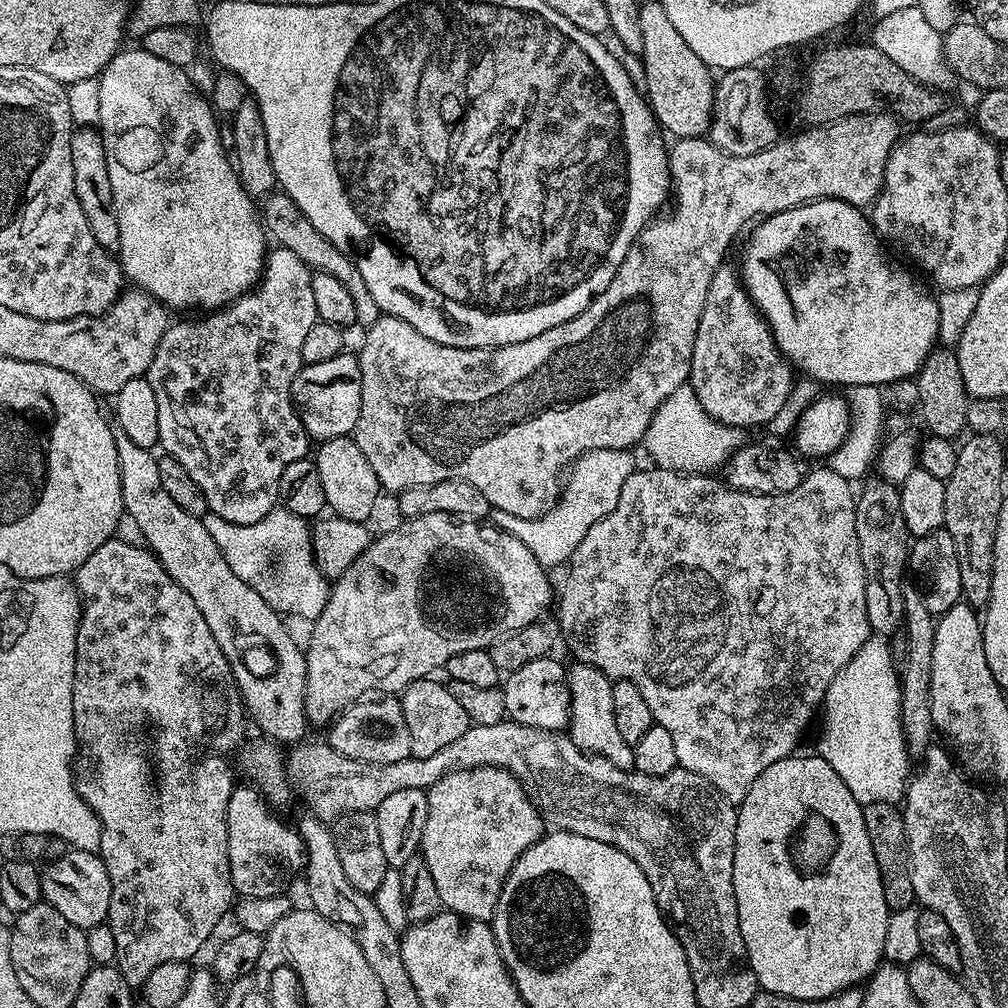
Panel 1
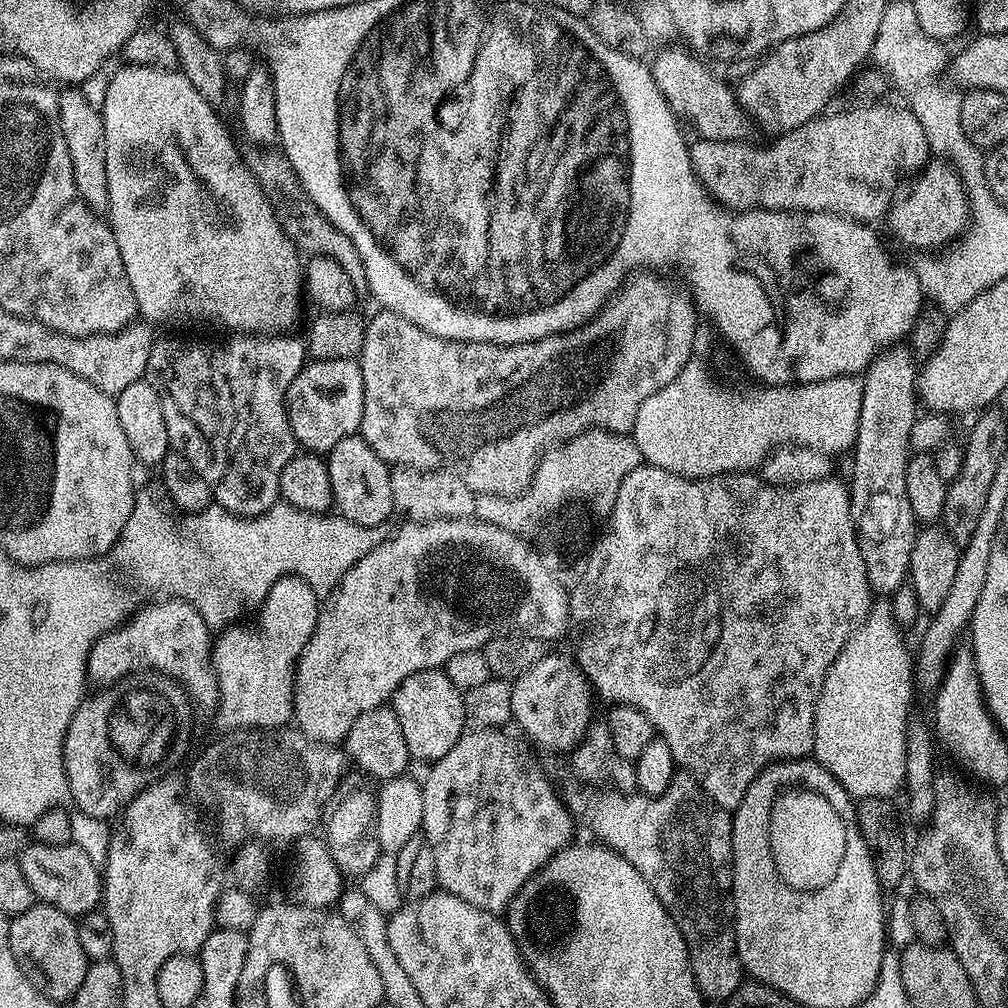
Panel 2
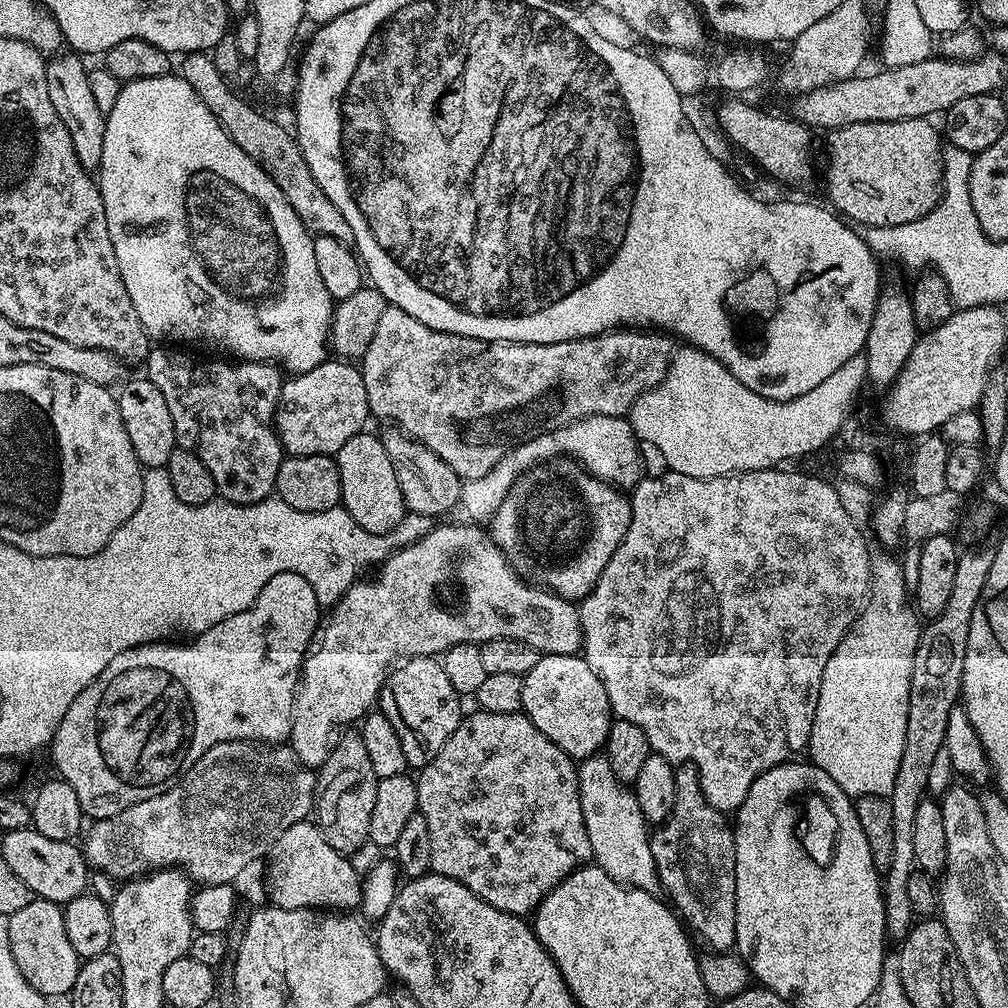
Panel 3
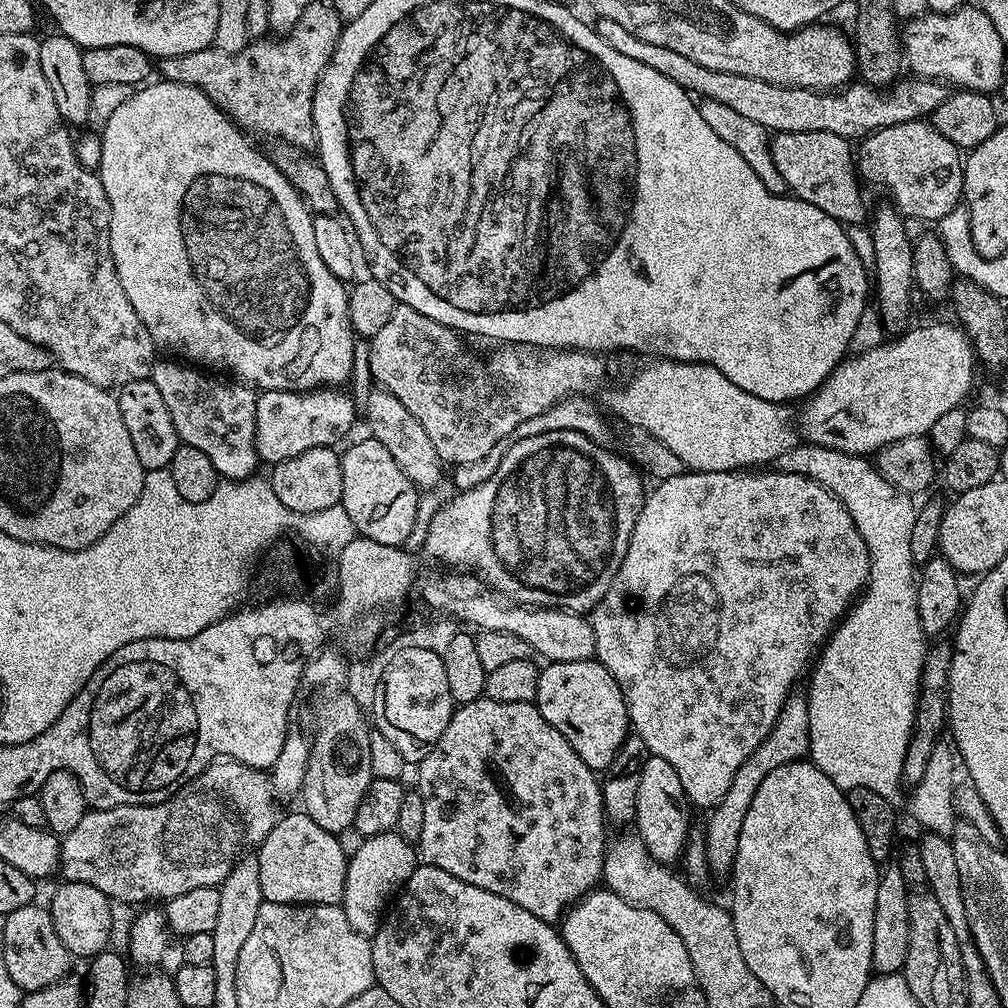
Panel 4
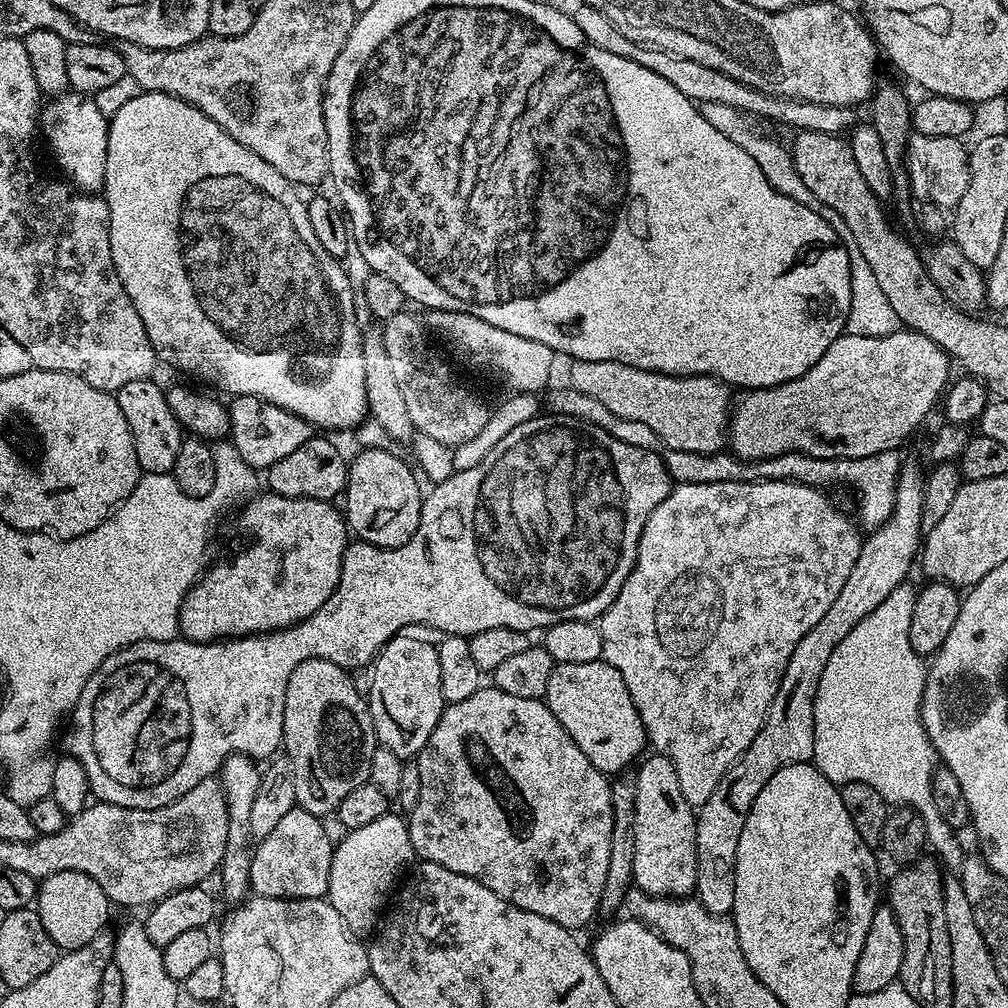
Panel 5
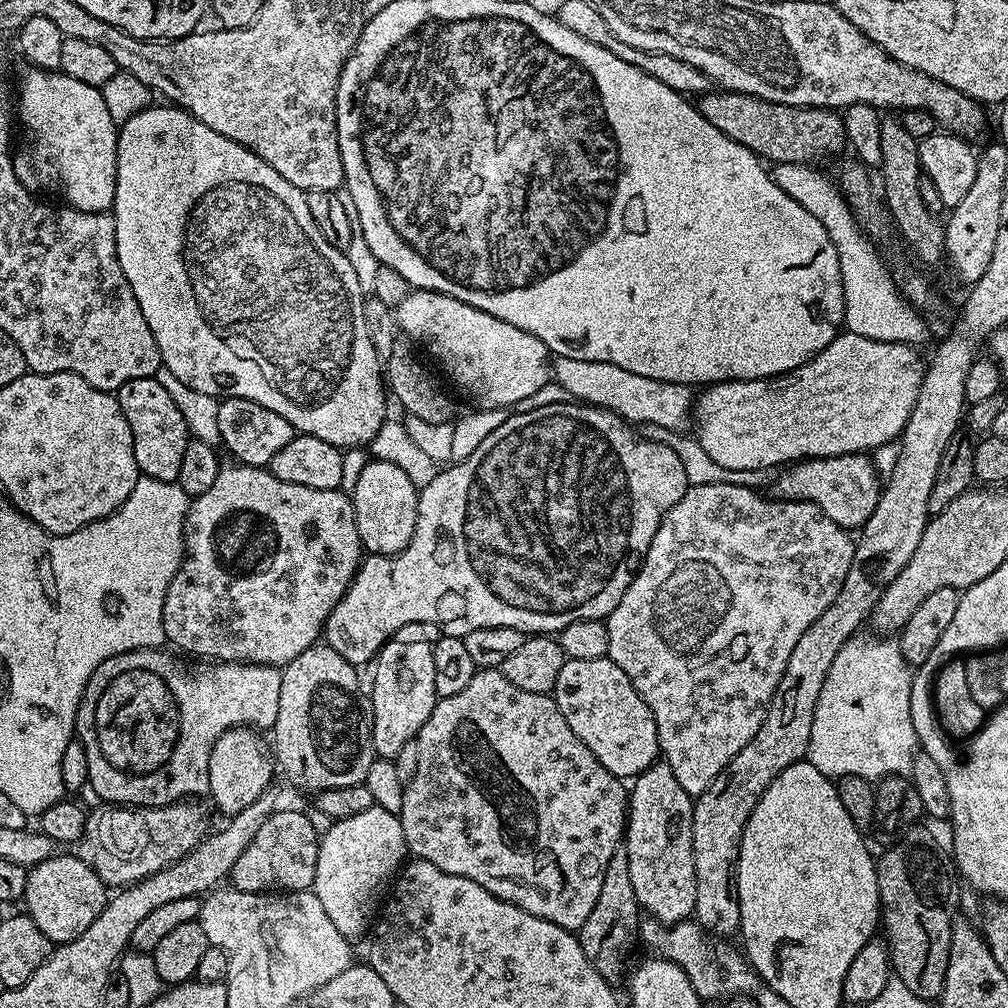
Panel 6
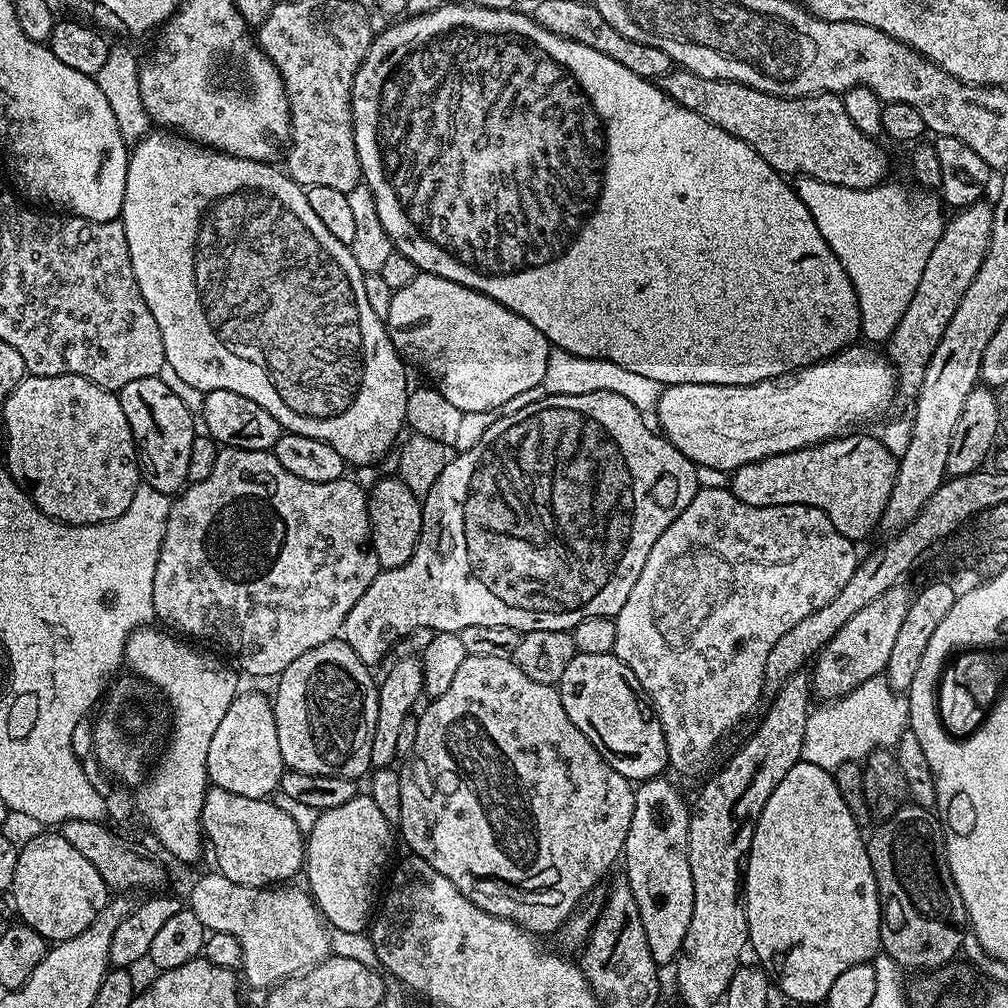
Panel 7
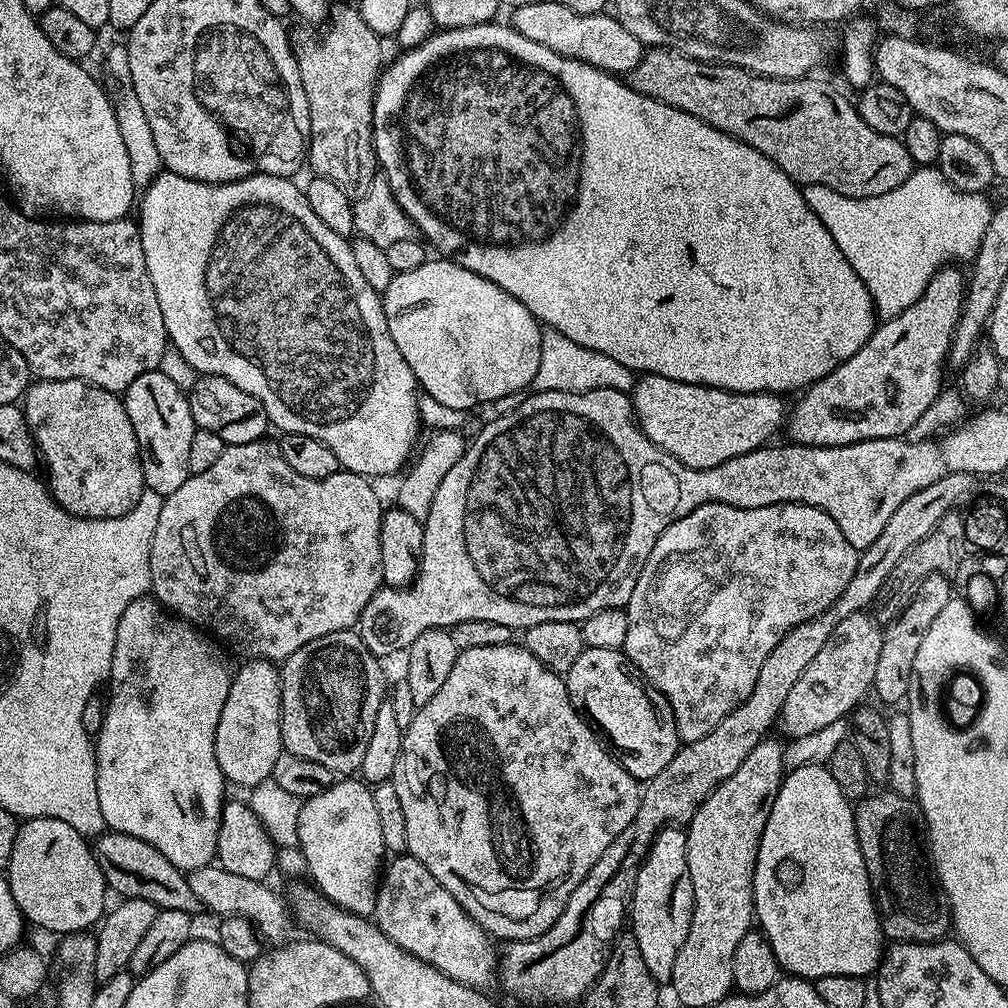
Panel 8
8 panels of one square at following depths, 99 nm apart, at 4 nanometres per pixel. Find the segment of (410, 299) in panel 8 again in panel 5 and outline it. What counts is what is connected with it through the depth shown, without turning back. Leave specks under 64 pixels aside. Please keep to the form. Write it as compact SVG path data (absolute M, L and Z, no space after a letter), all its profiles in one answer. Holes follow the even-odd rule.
M429 311L426 327L429 333L437 337L440 335L448 343L449 353L452 351L458 359L465 360L470 367L480 372L497 376L517 393L540 394L540 391L543 393L549 387L547 384L552 376L552 363L558 360L558 356L550 346L542 346L542 342L518 338L518 334L510 334L510 330L498 330L498 326L490 326L490 322L482 322L482 318L465 312Z

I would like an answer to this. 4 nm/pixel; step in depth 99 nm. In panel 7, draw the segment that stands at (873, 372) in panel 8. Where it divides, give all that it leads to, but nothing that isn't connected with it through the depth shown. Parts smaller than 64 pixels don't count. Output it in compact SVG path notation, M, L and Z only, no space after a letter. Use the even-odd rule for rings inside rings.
M984 203L959 209L953 215L956 217L945 223L942 238L938 238L934 250L930 250L930 258L926 258L926 270L922 270L918 290L914 290L906 314L902 314L894 334L886 342L886 356L898 377L899 391L903 395L905 392L908 398L915 397L922 386L926 366L938 342L942 342L942 334L946 334L946 326L950 326L950 318L954 318L954 310L958 310L958 302L962 302L962 294L970 290L970 282L974 282L974 274L978 274L986 258L992 233L993 205Z

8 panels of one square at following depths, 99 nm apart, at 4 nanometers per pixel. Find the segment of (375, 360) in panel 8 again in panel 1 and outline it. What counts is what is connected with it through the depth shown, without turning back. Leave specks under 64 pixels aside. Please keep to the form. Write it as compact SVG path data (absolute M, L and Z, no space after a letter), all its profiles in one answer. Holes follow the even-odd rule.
M143 46L127 48L117 52L116 57L106 65L98 77L100 82L98 86L98 114L100 115L98 131L100 137L104 139L106 170L110 170L112 201L114 202L114 210L118 214L118 238L120 239L118 259L121 269L125 277L135 287L141 288L143 292L148 292L169 310L175 310L175 308L204 308L200 310L222 308L226 304L231 304L239 296L243 296L251 288L256 287L256 283L260 280L260 274L264 270L266 233L261 213L258 211L257 201L242 186L236 173L235 163L226 151L225 141L224 144L220 141L220 128L216 125L217 113L205 97L203 100L196 93L196 88L192 85L191 78L188 77L189 73L178 66L170 66L170 62L165 62L162 58L154 58L154 54L147 52Z

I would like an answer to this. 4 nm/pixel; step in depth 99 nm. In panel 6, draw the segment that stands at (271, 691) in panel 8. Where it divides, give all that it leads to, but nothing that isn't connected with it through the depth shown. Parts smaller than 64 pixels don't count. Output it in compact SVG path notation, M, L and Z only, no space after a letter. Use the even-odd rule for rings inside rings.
M228 728L220 735L218 742L214 742L214 750L210 750L210 766L208 767L208 782L210 800L216 803L216 808L220 812L225 812L225 817L237 816L250 802L254 802L264 793L267 788L273 787L272 768L274 772L274 752L263 740L261 733L257 729L249 728Z

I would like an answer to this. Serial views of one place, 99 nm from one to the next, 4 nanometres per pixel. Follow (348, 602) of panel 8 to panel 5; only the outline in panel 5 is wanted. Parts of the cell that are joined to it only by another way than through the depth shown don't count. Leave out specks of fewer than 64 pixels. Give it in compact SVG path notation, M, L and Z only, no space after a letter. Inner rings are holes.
M271 490L262 492L253 495L243 505L245 508L232 528L232 537L228 540L224 557L214 561L212 569L210 564L184 595L179 630L183 639L191 640L194 644L211 644L225 638L283 632L293 624L310 618L310 614L317 612L326 598L336 592L344 565L344 552L350 543L345 513L327 500L286 498Z

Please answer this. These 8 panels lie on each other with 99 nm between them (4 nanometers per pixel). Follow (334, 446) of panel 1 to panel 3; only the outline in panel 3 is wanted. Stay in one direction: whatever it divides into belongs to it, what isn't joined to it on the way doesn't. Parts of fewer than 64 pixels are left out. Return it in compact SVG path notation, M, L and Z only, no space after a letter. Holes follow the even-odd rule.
M370 432L358 433L336 452L334 459L342 478L340 499L342 507L351 514L354 522L358 522L358 526L362 526L362 530L370 530L370 534L386 534L404 520L406 509L402 490L398 487L398 474L394 474L383 439L379 435L371 436Z

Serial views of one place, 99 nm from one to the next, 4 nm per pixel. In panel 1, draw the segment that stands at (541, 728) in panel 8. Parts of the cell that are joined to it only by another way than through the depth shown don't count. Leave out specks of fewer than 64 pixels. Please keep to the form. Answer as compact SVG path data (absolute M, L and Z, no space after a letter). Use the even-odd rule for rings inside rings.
M459 768L457 772L446 774L434 782L434 786L427 789L428 809L426 810L426 830L422 830L422 842L419 855L423 856L426 866L430 866L430 878L434 878L434 886L438 886L438 898L441 905L449 912L457 912L459 916L465 916L468 920L491 921L496 903L500 897L502 886L518 858L541 836L545 835L546 824L538 809L532 804L532 800L524 792L524 788L510 773L501 768Z

